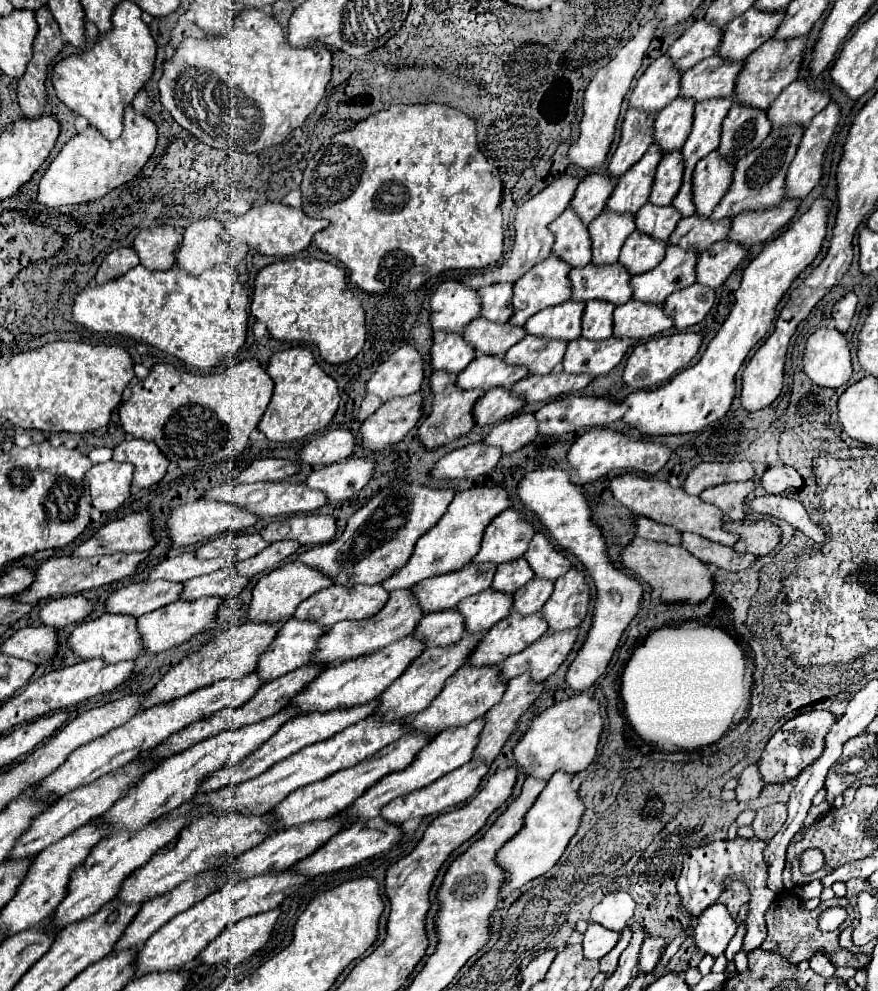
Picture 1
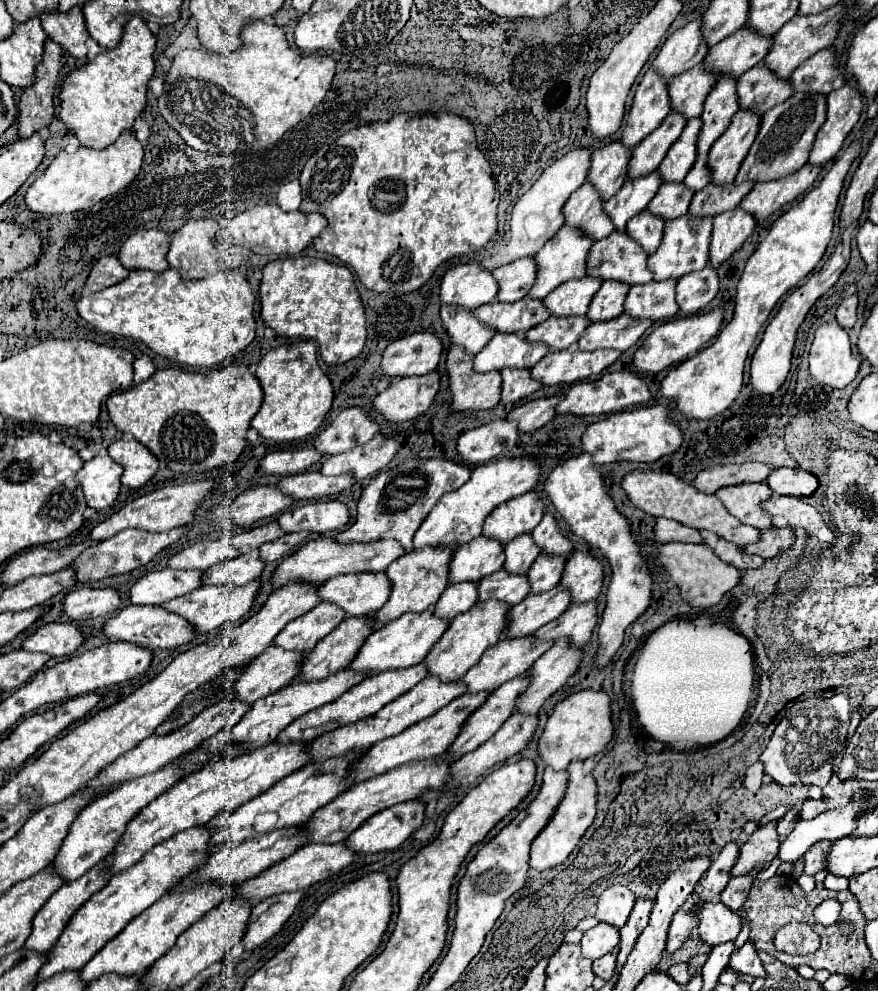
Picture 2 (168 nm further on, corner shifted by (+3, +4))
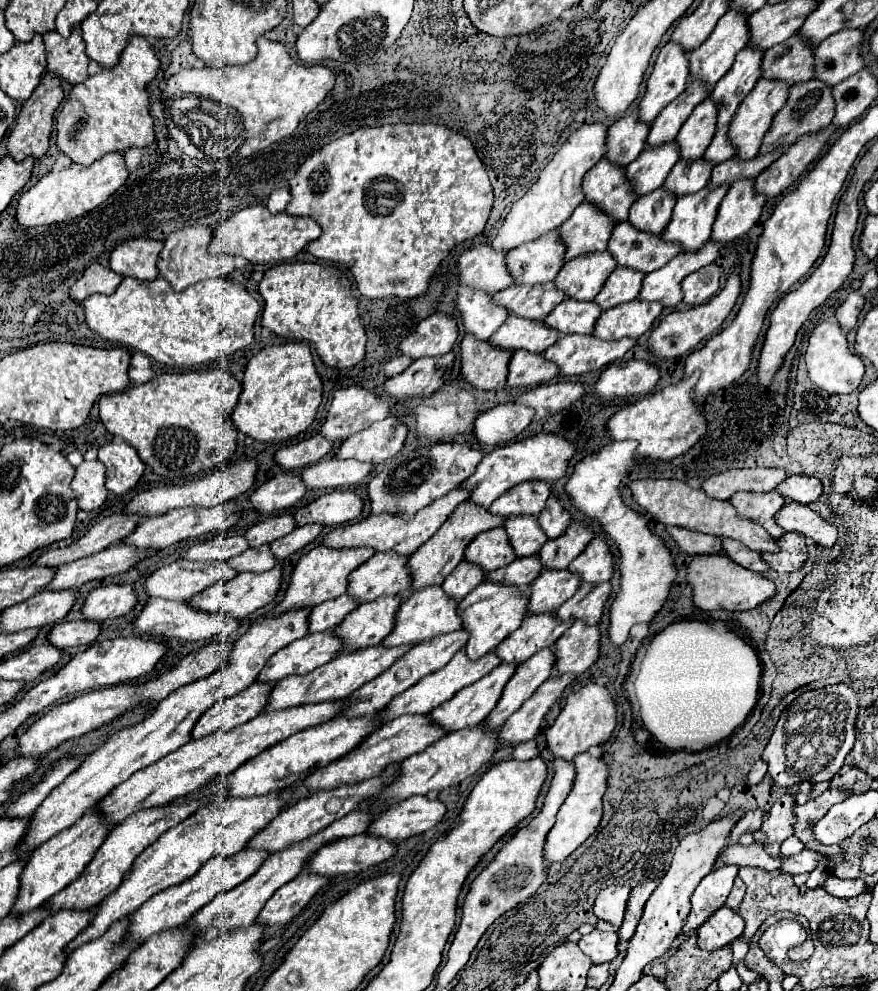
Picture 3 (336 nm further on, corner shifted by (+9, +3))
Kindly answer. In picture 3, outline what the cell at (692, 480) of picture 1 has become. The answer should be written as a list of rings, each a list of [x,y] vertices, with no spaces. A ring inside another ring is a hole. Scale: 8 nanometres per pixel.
[[[768,467],[732,469],[708,477],[702,483],[702,491],[714,499],[726,501],[736,491],[772,491],[784,479],[786,479],[784,469],[768,469]]]

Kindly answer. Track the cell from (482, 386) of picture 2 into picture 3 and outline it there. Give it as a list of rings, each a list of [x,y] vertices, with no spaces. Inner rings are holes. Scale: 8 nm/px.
[[[464,335],[460,343],[462,377],[474,389],[502,391],[510,357],[510,351],[490,347],[486,341],[476,341],[472,335]]]

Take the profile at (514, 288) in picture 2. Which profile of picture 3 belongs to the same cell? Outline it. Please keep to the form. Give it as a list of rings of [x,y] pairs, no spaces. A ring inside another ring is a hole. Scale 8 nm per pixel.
[[[548,231],[544,237],[508,251],[506,267],[516,285],[550,283],[562,269],[562,255],[564,247],[560,247],[556,231]]]

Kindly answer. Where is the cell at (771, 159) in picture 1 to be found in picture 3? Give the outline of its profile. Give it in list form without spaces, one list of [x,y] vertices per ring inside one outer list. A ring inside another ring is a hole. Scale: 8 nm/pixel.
[[[810,79],[806,83],[790,87],[786,105],[776,113],[776,119],[772,119],[772,127],[768,129],[768,135],[764,135],[764,143],[758,151],[758,155],[792,147],[798,139],[826,129],[830,125],[832,117],[834,117],[834,99],[832,99],[832,89],[826,83],[818,83],[818,81]]]

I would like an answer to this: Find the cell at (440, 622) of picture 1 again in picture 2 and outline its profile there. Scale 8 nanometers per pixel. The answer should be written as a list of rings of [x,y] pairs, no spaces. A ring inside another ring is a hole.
[[[458,582],[442,592],[440,600],[434,606],[434,614],[452,620],[456,614],[470,610],[470,606],[474,606],[476,600],[478,600],[476,582]]]

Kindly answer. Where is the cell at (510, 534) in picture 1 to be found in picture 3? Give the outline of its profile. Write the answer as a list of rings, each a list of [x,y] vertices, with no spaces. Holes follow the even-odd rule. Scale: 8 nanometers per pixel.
[[[544,481],[520,483],[512,487],[512,491],[496,499],[488,511],[492,515],[502,517],[504,521],[514,515],[538,515],[546,505],[548,495],[550,495],[550,485]]]

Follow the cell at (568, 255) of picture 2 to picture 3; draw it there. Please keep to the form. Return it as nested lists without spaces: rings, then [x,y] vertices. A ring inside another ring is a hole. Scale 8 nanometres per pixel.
[[[580,203],[564,225],[556,229],[558,241],[564,245],[564,263],[598,251],[606,251],[610,231],[616,223],[602,215],[594,205]]]

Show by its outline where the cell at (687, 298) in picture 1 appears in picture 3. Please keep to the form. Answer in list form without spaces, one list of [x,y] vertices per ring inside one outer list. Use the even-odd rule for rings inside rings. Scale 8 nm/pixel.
[[[714,263],[686,275],[684,281],[682,281],[684,303],[692,305],[692,307],[706,303],[720,287],[718,279],[720,279],[720,271],[718,271],[718,267]]]

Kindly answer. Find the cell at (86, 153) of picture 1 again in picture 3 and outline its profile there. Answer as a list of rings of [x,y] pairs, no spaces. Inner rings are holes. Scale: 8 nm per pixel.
[[[118,151],[104,155],[102,159],[98,159],[88,167],[72,163],[66,169],[50,171],[20,195],[16,221],[22,227],[38,227],[38,225],[52,225],[52,223],[68,221],[72,217],[80,217],[100,205],[102,201],[106,201],[126,179],[128,179],[128,167],[124,155]]]

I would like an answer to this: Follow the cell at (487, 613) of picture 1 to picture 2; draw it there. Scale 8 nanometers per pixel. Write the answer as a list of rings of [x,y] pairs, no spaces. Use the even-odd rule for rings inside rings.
[[[506,570],[494,572],[482,578],[482,582],[478,582],[478,594],[480,594],[478,600],[496,598],[508,604],[518,604],[522,602],[522,598],[528,596],[528,592],[530,592],[528,578],[524,574],[510,574]]]

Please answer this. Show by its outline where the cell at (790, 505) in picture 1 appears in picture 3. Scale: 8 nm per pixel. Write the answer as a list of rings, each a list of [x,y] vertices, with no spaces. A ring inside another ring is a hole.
[[[788,501],[776,513],[776,523],[784,531],[796,531],[804,537],[810,537],[818,545],[832,547],[836,543],[836,527],[818,517],[808,505]]]

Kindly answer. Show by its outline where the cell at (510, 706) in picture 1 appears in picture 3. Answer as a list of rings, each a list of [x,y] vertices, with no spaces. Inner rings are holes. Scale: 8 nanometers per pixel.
[[[574,621],[574,625],[556,641],[554,649],[554,677],[566,673],[580,675],[598,659],[598,627],[586,627],[584,621]]]

